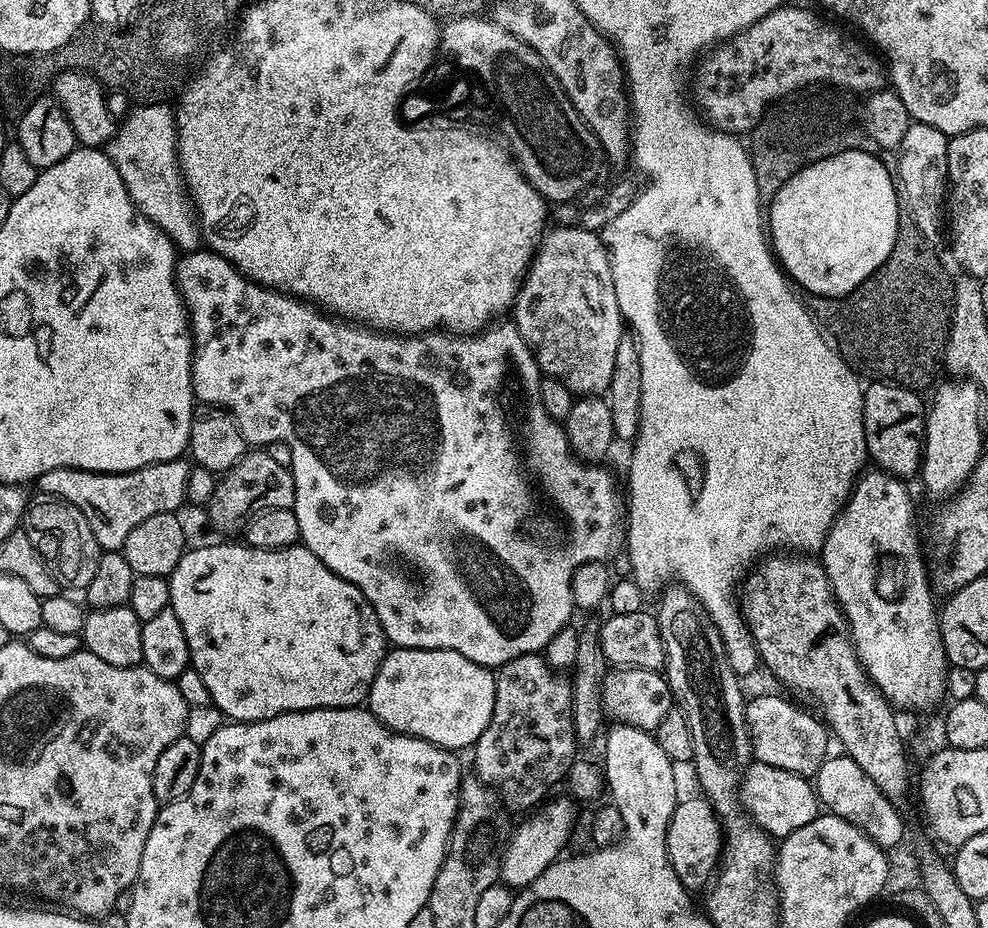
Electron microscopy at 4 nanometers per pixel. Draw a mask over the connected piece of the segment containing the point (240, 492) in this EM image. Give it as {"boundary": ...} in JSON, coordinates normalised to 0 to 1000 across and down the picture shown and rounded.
{"boundary":[[[255,485],[232,509],[222,514],[215,540],[209,544],[209,552],[212,563],[221,572],[242,574],[249,561],[259,553],[267,552],[270,547],[296,547],[299,536],[295,508],[281,502],[281,498],[277,498],[277,494],[273,494],[270,486]]]}

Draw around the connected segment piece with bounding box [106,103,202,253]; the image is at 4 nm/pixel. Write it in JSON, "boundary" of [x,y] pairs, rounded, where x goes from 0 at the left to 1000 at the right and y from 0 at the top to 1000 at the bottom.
{"boundary":[[[139,111],[137,115],[127,129],[120,130],[117,142],[107,156],[109,168],[119,188],[123,188],[123,196],[138,226],[163,246],[183,273],[201,272],[204,267],[202,238],[186,189],[182,185],[182,170],[178,167],[178,134],[168,113]]]}

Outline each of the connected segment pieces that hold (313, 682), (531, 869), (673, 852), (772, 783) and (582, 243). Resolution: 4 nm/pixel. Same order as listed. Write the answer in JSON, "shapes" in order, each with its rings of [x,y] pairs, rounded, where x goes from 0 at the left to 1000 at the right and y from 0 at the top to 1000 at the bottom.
{"shapes":[[[[246,584],[240,586],[211,586],[207,591],[191,589],[170,626],[172,631],[172,654],[184,670],[184,683],[188,683],[188,696],[192,700],[192,719],[204,728],[215,750],[214,758],[235,778],[272,776],[286,767],[309,767],[315,763],[358,763],[367,760],[372,752],[383,718],[389,711],[391,691],[389,680],[379,662],[377,651],[354,627],[338,619],[314,592],[307,588],[261,593]]],[[[572,861],[563,862],[560,866],[552,865],[550,869],[544,870],[537,877],[529,880],[531,884],[523,890],[522,898],[519,901],[517,898],[516,904],[509,915],[506,929],[506,948],[513,953],[515,957],[519,959],[531,957],[536,950],[540,950],[540,946],[550,942],[558,931],[562,931],[564,927],[568,926],[570,918],[567,917],[574,912],[575,904],[579,901],[579,891],[583,888],[582,869],[584,870],[584,867],[578,861]]],[[[689,861],[685,865],[678,881],[678,890],[674,894],[674,916],[678,933],[682,933],[682,942],[686,942],[692,957],[712,958],[722,947],[731,927],[731,889],[716,862]]],[[[768,821],[758,823],[753,831],[748,861],[753,874],[764,884],[765,889],[782,903],[793,903],[804,899],[804,894],[812,894],[816,886],[824,886],[824,881],[832,875],[832,867],[819,837],[809,836],[800,830],[787,830],[787,825],[775,825]]],[[[586,244],[561,246],[548,258],[538,283],[530,294],[530,303],[522,318],[520,348],[541,381],[543,392],[550,404],[573,412],[575,419],[584,428],[605,427],[615,421],[617,403],[621,403],[621,381],[626,381],[626,369],[634,358],[626,321],[621,317],[615,269],[602,249]]]]}

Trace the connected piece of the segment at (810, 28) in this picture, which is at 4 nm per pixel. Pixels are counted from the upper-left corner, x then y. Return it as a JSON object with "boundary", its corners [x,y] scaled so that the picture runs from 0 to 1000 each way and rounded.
{"boundary":[[[784,9],[763,24],[763,28],[724,48],[707,66],[703,108],[707,124],[730,142],[757,144],[785,109],[819,93],[845,93],[862,101],[882,101],[894,96],[897,70],[874,47],[837,26],[818,9]]]}

